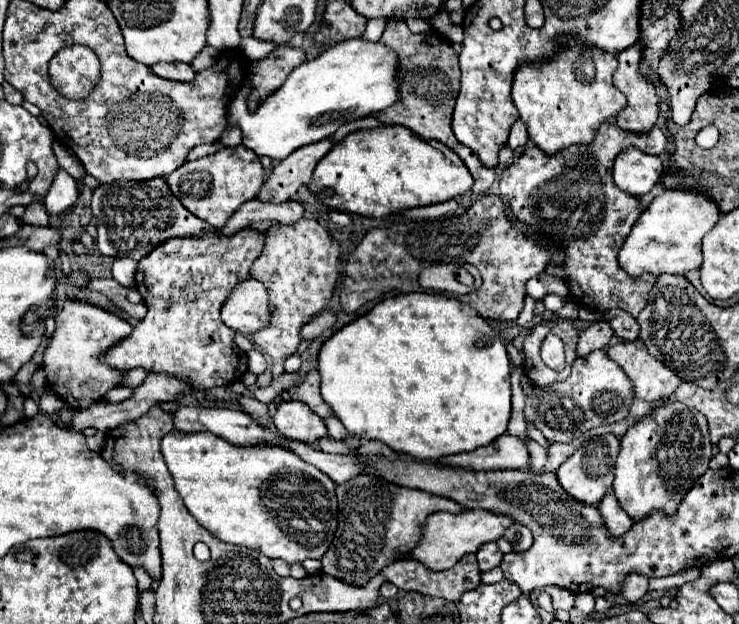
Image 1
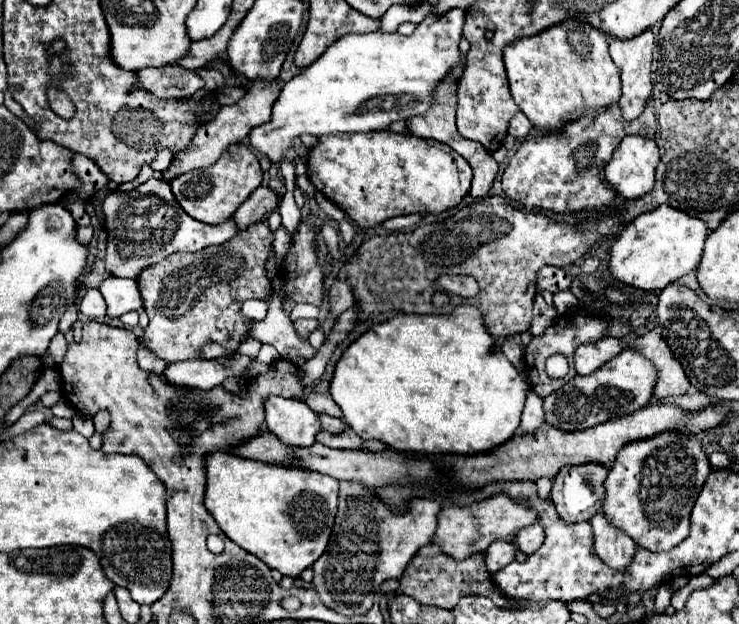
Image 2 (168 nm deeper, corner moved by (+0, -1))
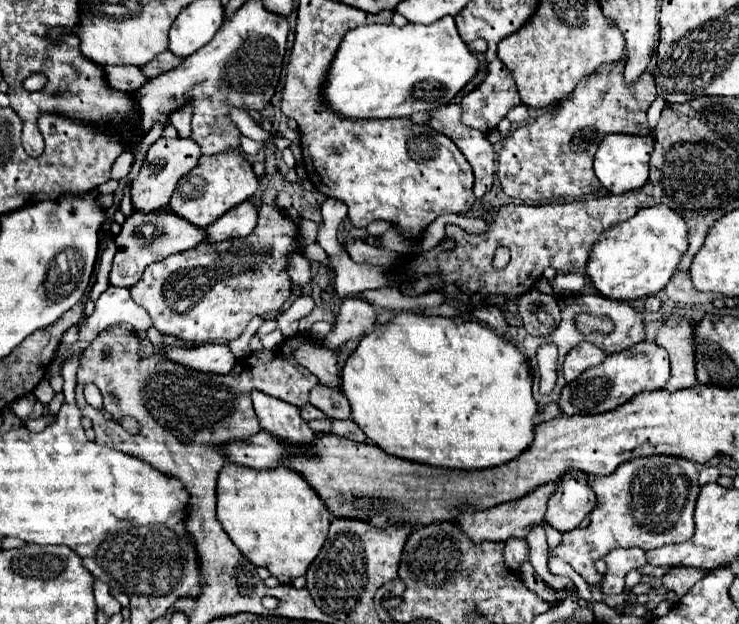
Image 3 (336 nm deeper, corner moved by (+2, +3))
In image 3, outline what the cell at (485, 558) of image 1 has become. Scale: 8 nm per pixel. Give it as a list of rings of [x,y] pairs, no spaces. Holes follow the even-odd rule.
[[[509,538],[509,540],[505,540],[503,558],[505,558],[505,564],[511,570],[519,570],[519,564],[523,560],[527,560],[527,542],[521,540],[521,538]]]

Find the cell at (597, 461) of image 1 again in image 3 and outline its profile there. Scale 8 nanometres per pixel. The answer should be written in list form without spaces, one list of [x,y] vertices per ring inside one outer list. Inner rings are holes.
[[[571,470],[563,478],[559,478],[557,490],[549,498],[545,520],[559,532],[577,528],[583,518],[597,506],[595,492],[587,484],[587,474],[579,474]]]

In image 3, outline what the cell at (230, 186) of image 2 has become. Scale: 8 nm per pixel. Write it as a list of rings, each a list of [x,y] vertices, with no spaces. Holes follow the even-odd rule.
[[[227,150],[213,156],[203,156],[199,164],[177,182],[169,208],[175,214],[189,220],[191,224],[205,228],[213,224],[217,218],[221,218],[233,206],[249,200],[257,192],[257,188],[259,188],[259,180],[245,154],[239,150]]]

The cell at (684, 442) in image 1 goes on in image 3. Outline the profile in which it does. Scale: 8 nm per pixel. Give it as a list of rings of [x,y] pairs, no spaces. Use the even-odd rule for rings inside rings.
[[[651,456],[651,458],[635,458],[635,462],[625,462],[609,476],[589,476],[589,486],[597,494],[597,506],[589,514],[591,524],[585,530],[571,530],[563,534],[561,544],[551,550],[553,556],[563,558],[567,564],[579,572],[587,584],[597,584],[601,574],[595,570],[593,562],[603,558],[609,550],[619,546],[639,546],[643,550],[653,550],[665,544],[685,542],[693,536],[693,508],[699,496],[699,472],[695,462],[687,462],[685,458],[671,458],[671,456]]]

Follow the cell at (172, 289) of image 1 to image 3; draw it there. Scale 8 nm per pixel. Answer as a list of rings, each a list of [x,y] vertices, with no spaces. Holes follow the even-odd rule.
[[[275,190],[263,192],[259,220],[249,236],[223,242],[223,248],[215,242],[201,242],[199,246],[185,250],[183,254],[171,254],[171,258],[147,266],[141,280],[131,288],[131,296],[139,306],[147,310],[153,320],[153,326],[163,336],[173,336],[195,344],[229,342],[243,334],[253,316],[281,310],[281,306],[291,294],[291,280],[285,270],[285,254],[297,248],[299,230],[295,230],[295,224],[287,218],[283,210],[277,210],[275,196]]]

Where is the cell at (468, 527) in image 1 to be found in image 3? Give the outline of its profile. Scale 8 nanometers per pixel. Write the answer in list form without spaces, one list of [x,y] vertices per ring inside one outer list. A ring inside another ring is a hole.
[[[549,482],[547,486],[539,486],[539,490],[533,490],[531,494],[527,494],[527,498],[519,498],[515,502],[503,502],[499,506],[493,506],[491,510],[461,512],[455,522],[471,538],[471,542],[483,542],[483,540],[503,542],[507,538],[525,538],[533,526],[543,522],[547,500],[553,492],[555,492],[555,482]]]

